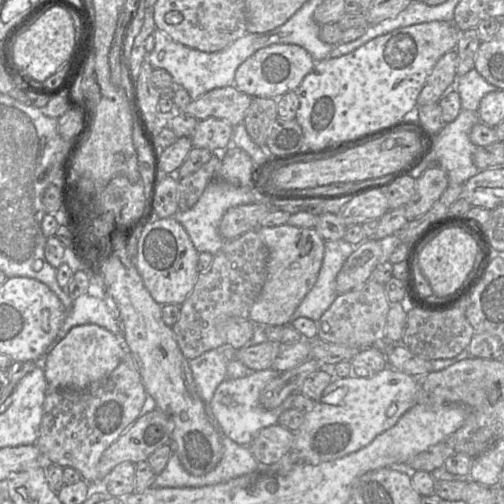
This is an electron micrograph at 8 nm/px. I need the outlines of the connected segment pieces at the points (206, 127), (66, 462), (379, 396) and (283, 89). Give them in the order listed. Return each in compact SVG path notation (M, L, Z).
M208 118L199 120L190 137L193 148L204 148L211 152L225 150L232 143L234 127L227 121Z
M126 353L110 374L92 382L84 389L48 387L36 445L47 461L63 468L72 467L78 470L82 479L90 484L103 482L98 481L97 472L102 453L142 414L146 398L147 392L135 360L130 353Z
M386 367L372 377L334 378L325 388L303 424L295 431L293 449L299 450L306 464L319 464L344 457L393 427L400 417L417 404L417 380L404 372Z
M272 44L259 49L236 70L234 86L250 97L278 99L295 91L304 77L311 72L315 61L301 46L295 44Z

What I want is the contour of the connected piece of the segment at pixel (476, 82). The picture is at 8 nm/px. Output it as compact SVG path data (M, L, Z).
M475 68L456 78L453 86L460 95L462 109L471 111L478 110L485 95L502 90L487 82Z

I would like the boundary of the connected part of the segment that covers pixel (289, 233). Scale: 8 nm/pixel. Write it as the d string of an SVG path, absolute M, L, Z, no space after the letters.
M288 224L257 229L268 248L266 278L258 297L253 302L248 319L262 325L285 326L314 286L322 266L325 240L315 228L302 228Z

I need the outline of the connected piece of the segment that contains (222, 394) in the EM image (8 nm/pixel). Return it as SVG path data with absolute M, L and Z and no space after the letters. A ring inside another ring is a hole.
M271 368L258 370L240 378L225 378L217 386L210 406L224 433L237 444L248 446L260 429L278 424L281 413L293 408L296 393L289 395L280 406L272 410L267 410L260 404L259 398L262 389L280 373L280 371Z

